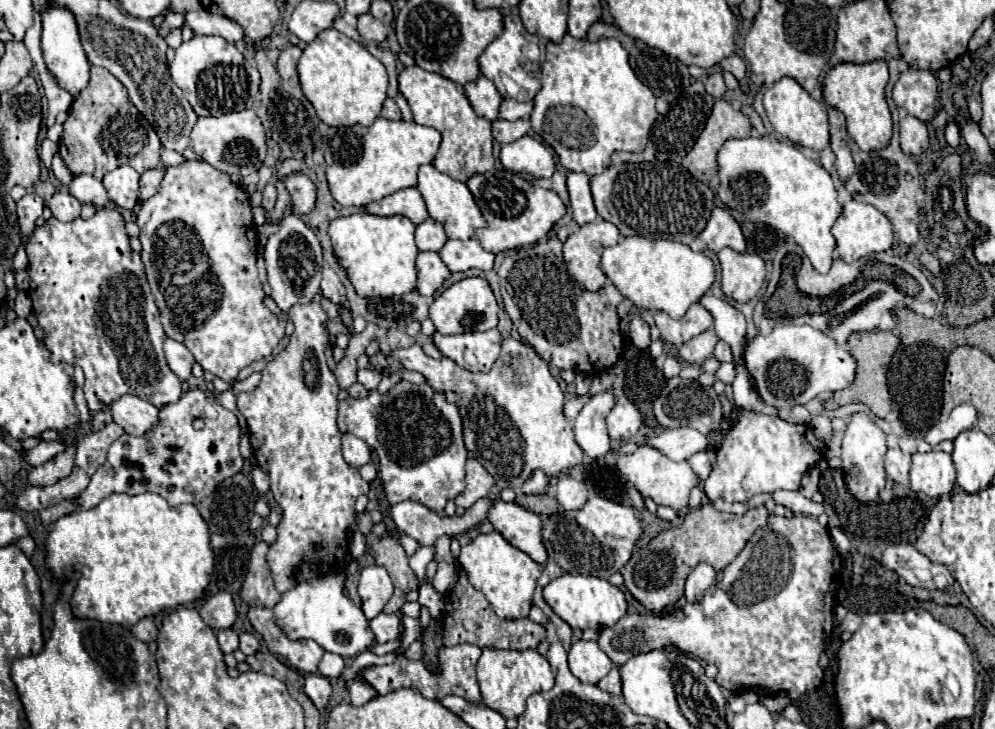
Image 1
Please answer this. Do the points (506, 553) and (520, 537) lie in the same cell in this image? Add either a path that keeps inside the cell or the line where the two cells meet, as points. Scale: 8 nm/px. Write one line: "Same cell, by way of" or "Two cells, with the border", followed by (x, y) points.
Two cells, with the border (494, 531), (500, 532), (512, 546), (522, 550), (532, 560), (543, 565)

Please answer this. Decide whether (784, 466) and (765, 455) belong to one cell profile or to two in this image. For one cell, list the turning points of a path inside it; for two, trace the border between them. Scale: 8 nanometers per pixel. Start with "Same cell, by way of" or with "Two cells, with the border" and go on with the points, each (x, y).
Same cell, by way of (777, 460)

